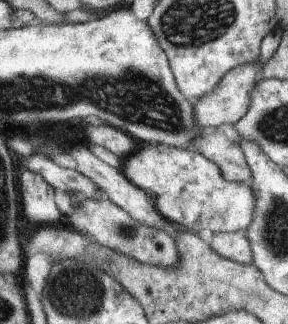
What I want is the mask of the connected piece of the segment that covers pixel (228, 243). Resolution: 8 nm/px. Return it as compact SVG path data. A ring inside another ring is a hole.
M241 231L212 233L208 246L221 257L240 264L251 264L251 250Z

